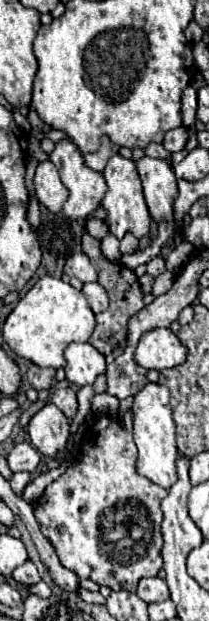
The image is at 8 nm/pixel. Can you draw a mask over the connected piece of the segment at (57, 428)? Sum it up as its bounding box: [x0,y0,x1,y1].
[28,405,70,457]

